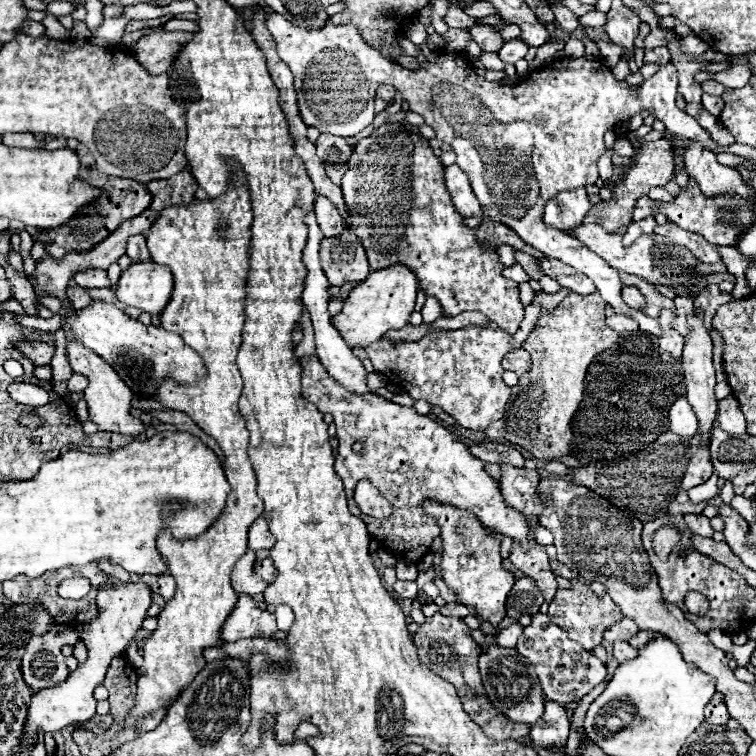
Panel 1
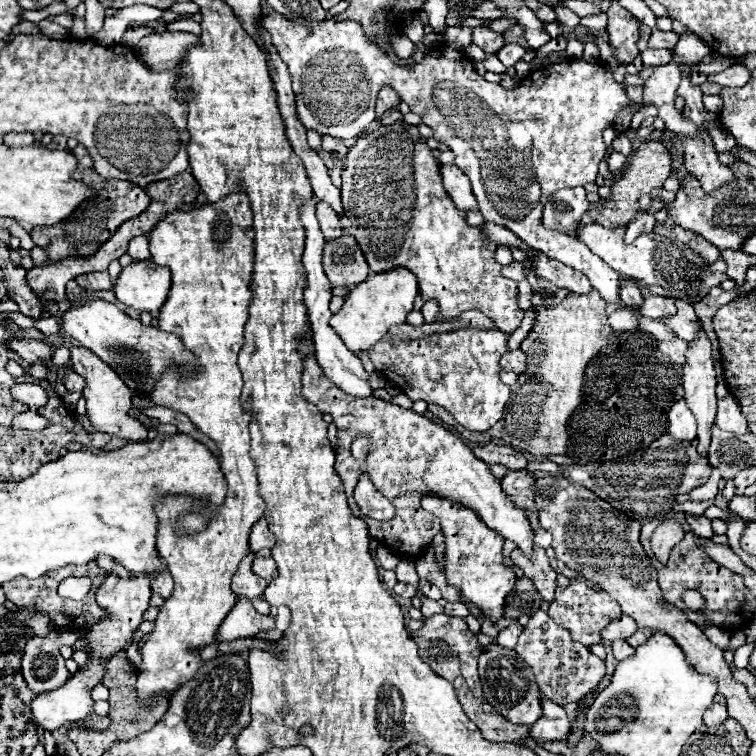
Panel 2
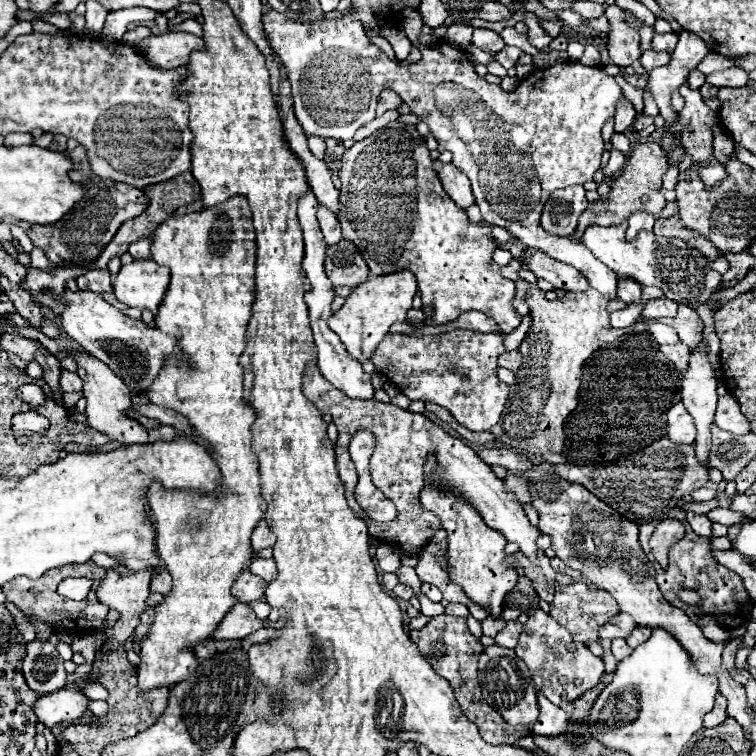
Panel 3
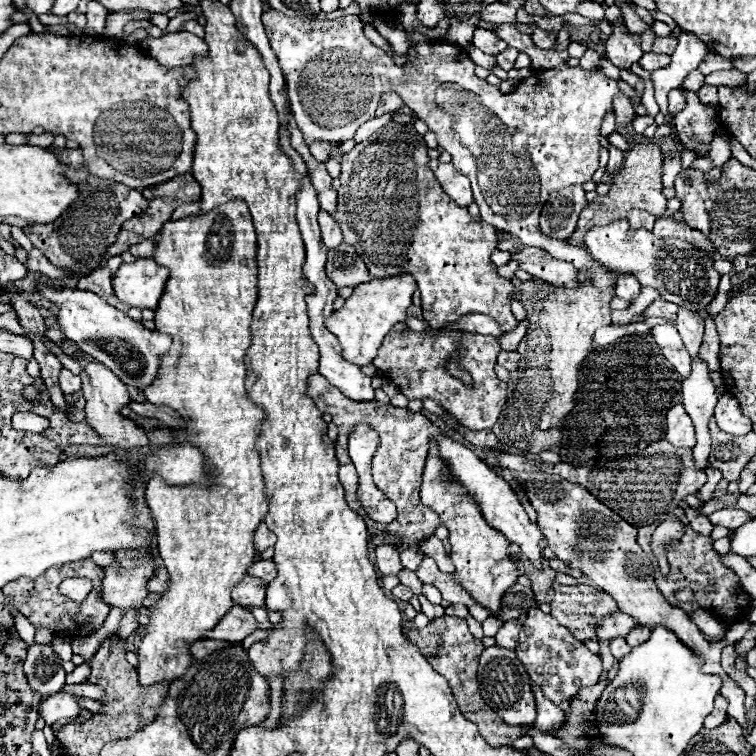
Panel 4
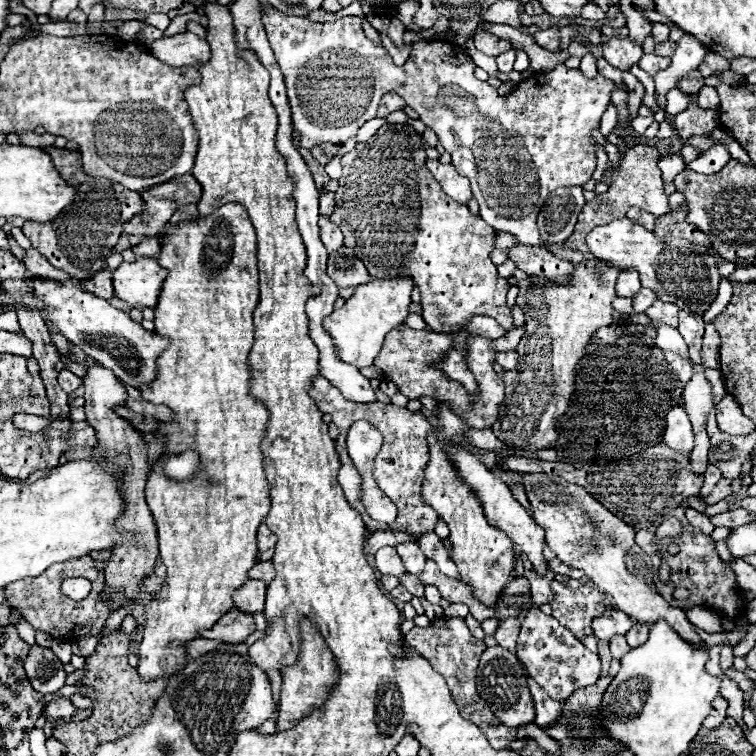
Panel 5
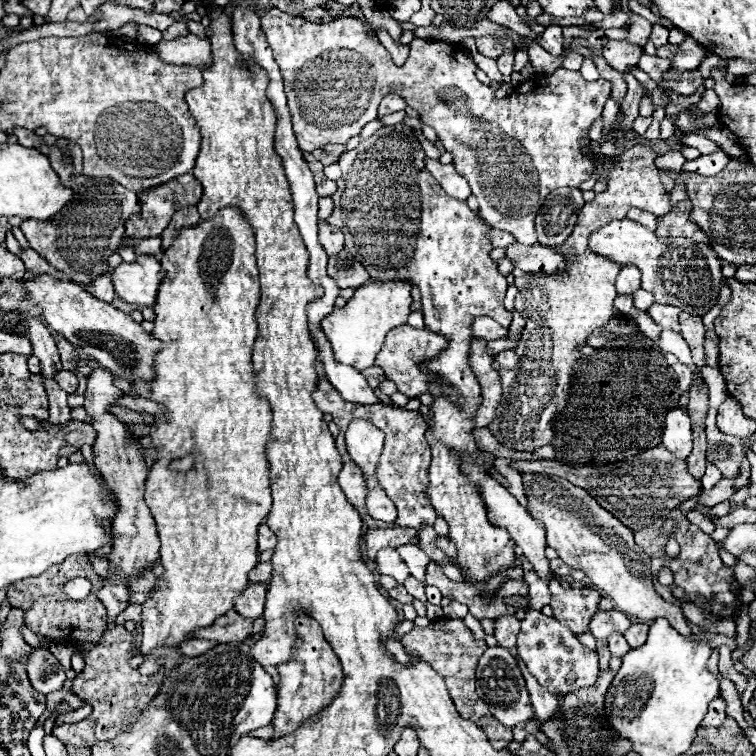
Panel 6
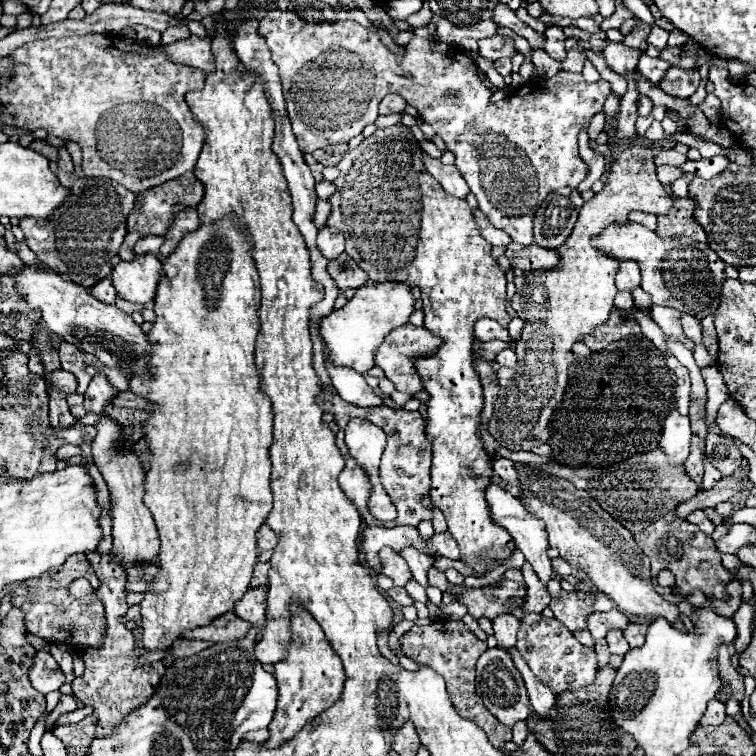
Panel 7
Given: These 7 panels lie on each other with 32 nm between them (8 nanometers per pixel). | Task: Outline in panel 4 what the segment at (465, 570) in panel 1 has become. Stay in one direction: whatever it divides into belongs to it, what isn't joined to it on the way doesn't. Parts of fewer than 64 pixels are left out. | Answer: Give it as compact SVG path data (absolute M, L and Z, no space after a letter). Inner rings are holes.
M430 440L430 444L432 446L428 462L424 466L424 480L420 490L422 504L434 510L440 516L442 524L450 530L450 560L456 564L456 582L460 582L476 602L490 608L492 612L498 612L502 594L518 578L516 566L512 566L512 554L508 552L510 540L500 530L494 530L486 524L480 506L470 498L466 488L454 482L446 462L440 456L438 446L434 446L434 440Z

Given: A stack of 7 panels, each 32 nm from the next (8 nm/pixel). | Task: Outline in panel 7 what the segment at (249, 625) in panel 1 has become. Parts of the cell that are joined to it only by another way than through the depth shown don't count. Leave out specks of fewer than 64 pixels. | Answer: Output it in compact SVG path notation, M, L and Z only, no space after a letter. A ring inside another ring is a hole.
M226 612L214 618L210 626L198 626L198 630L184 630L182 638L184 640L206 640L206 642L230 642L230 640L244 638L250 628L252 628L250 622L240 620L234 612Z

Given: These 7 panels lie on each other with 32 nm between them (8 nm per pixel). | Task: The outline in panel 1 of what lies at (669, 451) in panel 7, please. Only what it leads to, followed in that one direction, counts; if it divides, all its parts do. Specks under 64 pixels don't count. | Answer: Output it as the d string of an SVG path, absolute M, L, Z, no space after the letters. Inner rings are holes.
M680 396L670 408L670 430L674 434L678 434L680 438L688 440L696 434L696 428L698 428L698 420L696 420L694 412L690 410L688 400L684 396Z

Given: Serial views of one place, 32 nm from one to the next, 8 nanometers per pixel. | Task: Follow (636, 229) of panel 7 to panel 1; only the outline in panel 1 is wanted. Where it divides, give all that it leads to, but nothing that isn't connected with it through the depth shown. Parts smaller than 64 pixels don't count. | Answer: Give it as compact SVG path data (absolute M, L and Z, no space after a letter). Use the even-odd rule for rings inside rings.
M582 224L576 230L572 230L570 236L576 236L580 242L584 242L594 254L604 258L612 268L632 274L632 276L640 276L650 284L670 286L670 288L674 288L676 296L696 298L702 290L706 290L712 284L720 284L722 281L736 282L734 276L727 272L698 274L694 270L694 266L698 264L698 258L694 258L694 254L686 252L684 246L678 246L678 244L670 242L668 238L662 238L660 234L642 234L638 240L634 240L634 244L624 246L620 232L606 232L600 224Z

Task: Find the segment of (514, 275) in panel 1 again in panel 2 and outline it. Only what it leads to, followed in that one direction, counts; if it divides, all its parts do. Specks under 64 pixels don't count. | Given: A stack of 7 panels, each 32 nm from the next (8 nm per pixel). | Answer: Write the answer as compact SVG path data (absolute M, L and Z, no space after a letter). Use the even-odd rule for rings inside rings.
M512 262L508 266L502 266L502 276L510 278L510 280L516 280L516 282L524 280L524 274L522 272L524 272L524 266L520 262Z

